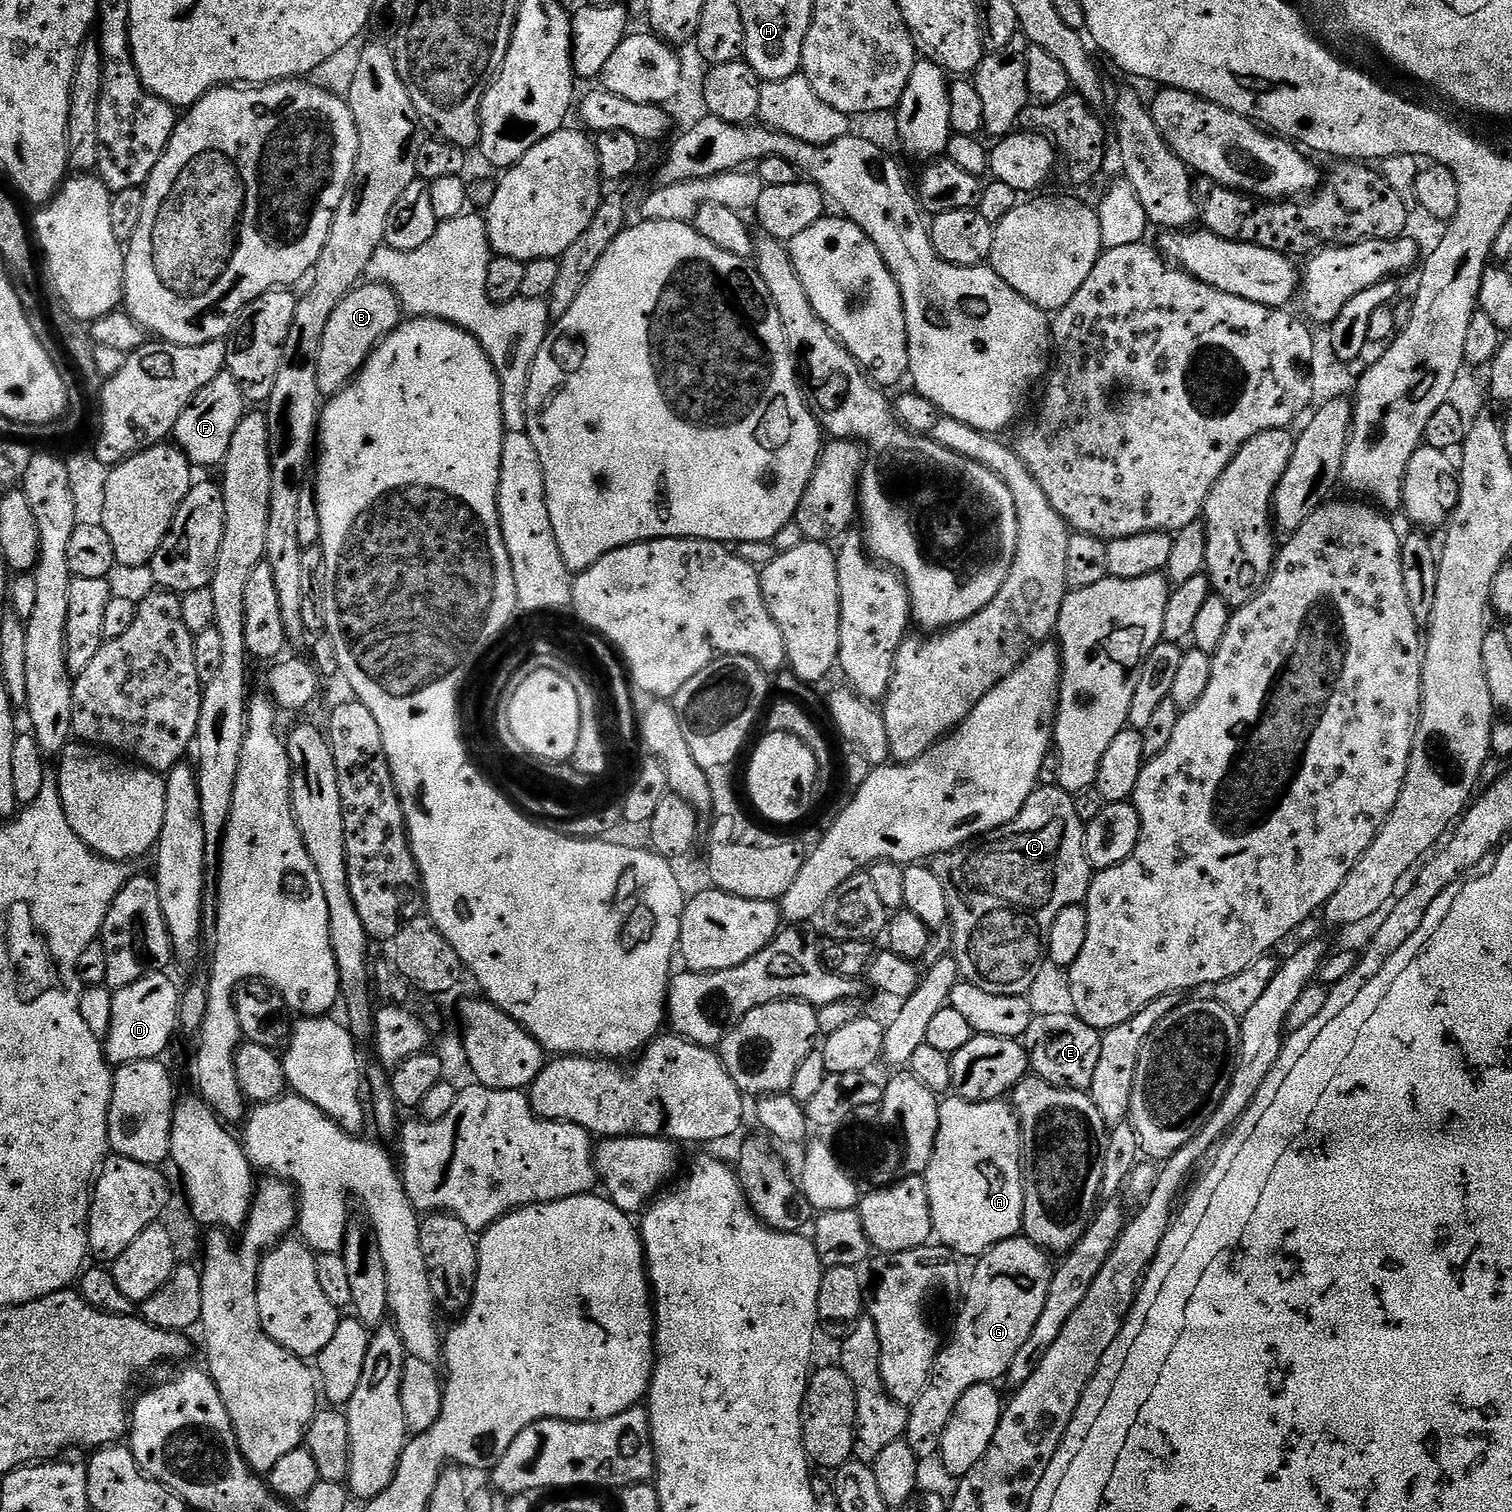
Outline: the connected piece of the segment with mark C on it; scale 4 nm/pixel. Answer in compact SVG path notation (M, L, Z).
M1040 786L1009 824L1003 824L987 838L963 850L946 852L931 861L934 874L942 880L942 886L946 886L952 929L951 955L956 957L961 977L967 983L989 994L1027 996L1039 965L1046 960L1044 937L1054 926L1054 918L1058 918L1062 910L1084 904L1088 899L1094 870L1086 858L1084 825L1075 809L1073 793L1059 786Z

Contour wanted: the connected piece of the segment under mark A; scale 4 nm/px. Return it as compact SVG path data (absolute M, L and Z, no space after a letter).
M948 1098L940 1100L940 1126L934 1158L930 1158L930 1166L923 1174L930 1194L932 1231L935 1239L957 1257L979 1258L998 1246L998 1242L1006 1242L1021 1235L1024 1227L1024 1166L1020 1118L1003 1099L986 1102L946 1099Z

